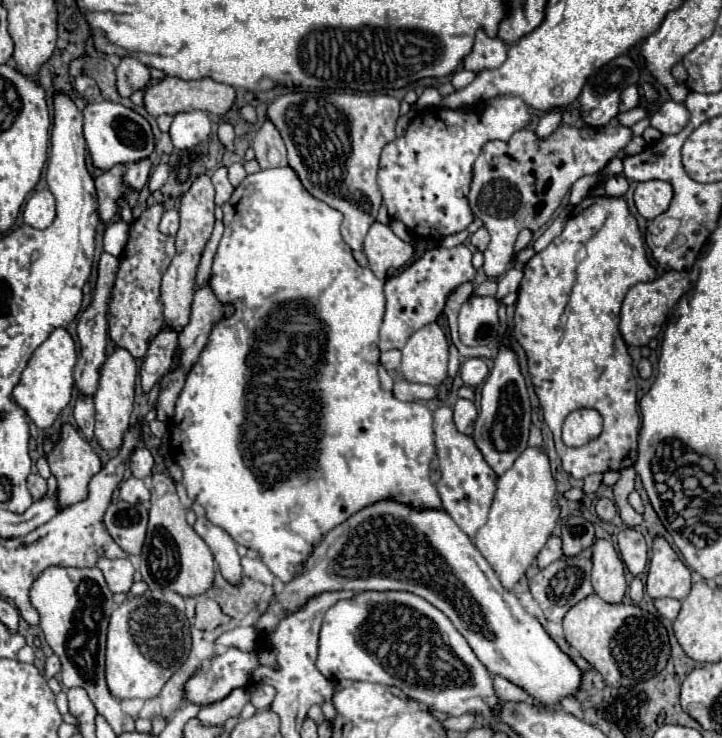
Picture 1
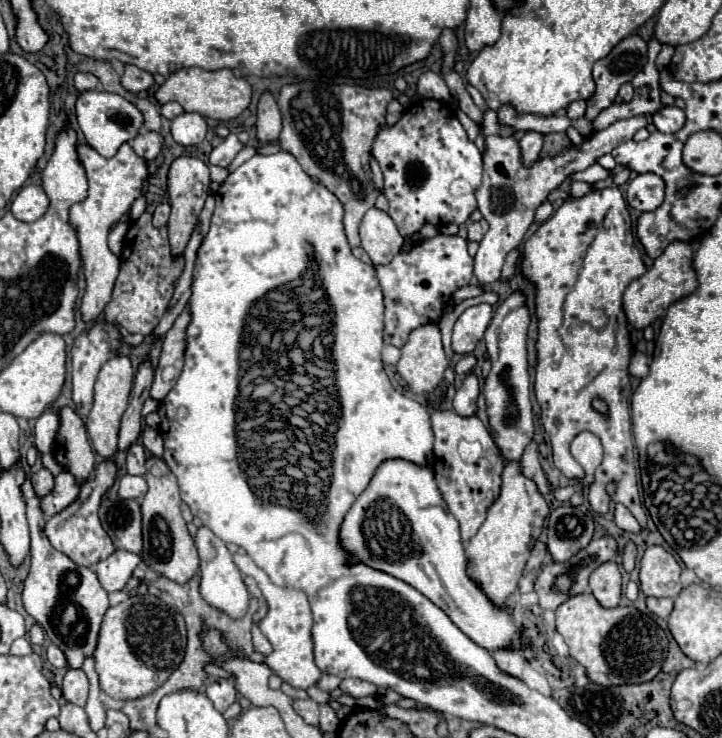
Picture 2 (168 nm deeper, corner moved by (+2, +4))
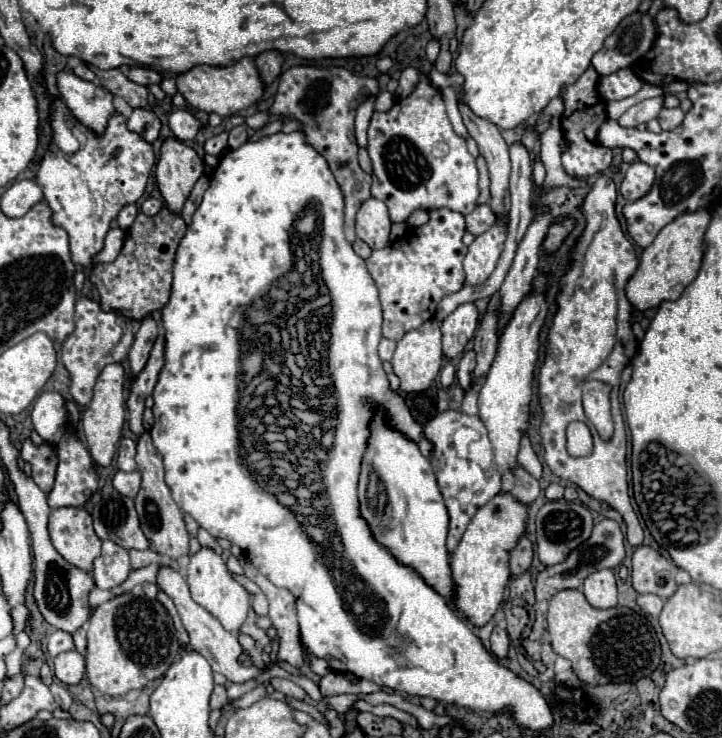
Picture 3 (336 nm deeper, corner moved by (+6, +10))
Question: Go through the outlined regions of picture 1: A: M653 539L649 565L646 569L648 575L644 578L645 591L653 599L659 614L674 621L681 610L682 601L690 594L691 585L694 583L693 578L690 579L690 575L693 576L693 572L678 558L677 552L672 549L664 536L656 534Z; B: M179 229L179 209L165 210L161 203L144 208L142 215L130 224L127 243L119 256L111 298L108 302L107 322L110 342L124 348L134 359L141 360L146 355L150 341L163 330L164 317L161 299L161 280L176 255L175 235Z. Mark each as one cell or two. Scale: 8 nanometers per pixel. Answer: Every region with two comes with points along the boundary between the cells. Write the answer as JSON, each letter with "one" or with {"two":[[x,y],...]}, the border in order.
{"A":{"two":[[653,600],[668,596],[681,601]]},"B":{"two":[[165,210],[158,223],[158,228],[163,233],[174,237]]}}

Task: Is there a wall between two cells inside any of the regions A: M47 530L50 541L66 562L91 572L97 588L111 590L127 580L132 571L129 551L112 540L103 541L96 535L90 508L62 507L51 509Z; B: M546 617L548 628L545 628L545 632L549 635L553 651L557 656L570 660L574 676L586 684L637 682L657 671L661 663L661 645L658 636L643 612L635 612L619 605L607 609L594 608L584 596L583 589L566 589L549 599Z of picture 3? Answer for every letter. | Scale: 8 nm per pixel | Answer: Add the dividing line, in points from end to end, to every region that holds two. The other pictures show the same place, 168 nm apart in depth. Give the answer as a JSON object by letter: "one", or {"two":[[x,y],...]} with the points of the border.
{"A":{"two":[[103,541],[99,554],[92,562],[91,571]]},"B":"one"}

